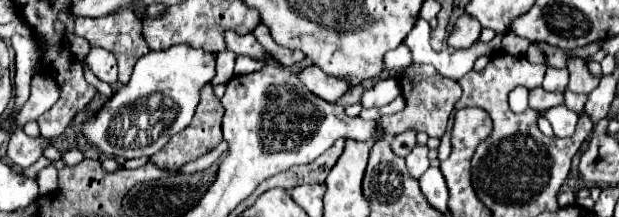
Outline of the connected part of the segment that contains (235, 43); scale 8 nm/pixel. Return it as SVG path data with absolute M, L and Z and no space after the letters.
M228 30L228 34L224 34L224 36L226 36L226 48L232 50L234 54L246 54L246 56L252 56L252 58L266 58L266 62L268 62L270 66L278 66L278 62L274 62L274 60L270 60L270 58L266 56L266 52L262 50L262 46L260 46L258 40L254 38L254 34L238 36L236 32Z

